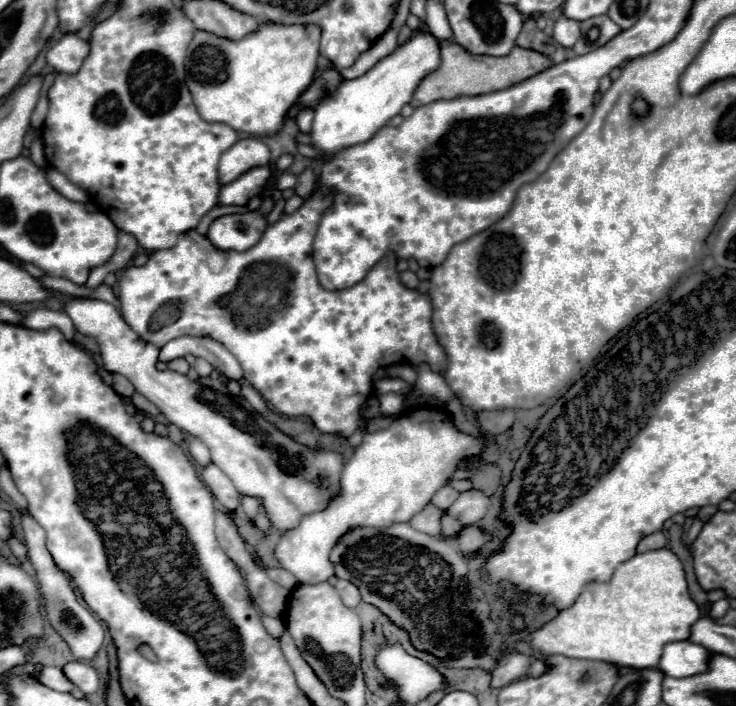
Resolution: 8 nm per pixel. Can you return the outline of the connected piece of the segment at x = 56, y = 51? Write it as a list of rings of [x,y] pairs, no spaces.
[[[64,34],[58,44],[54,44],[48,54],[46,62],[56,70],[64,74],[76,74],[80,70],[80,64],[88,56],[88,42],[78,38],[76,34]]]

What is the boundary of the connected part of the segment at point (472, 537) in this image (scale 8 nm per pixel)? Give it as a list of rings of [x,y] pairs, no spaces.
[[[470,526],[470,528],[464,528],[458,536],[458,546],[460,550],[466,554],[466,556],[474,556],[474,552],[488,540],[488,536],[484,532],[480,532],[478,528]]]

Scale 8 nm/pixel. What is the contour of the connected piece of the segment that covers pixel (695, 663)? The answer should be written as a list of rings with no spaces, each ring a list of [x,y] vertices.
[[[672,642],[664,648],[658,668],[672,678],[688,678],[708,670],[712,652],[696,642]]]

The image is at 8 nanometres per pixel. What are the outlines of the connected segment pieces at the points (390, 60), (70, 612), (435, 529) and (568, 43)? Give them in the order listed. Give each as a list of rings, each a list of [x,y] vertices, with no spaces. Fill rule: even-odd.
[[[418,34],[416,38],[412,38],[408,44],[398,46],[390,56],[386,56],[384,60],[380,60],[374,68],[370,68],[364,76],[342,82],[324,102],[318,104],[314,120],[312,120],[312,130],[310,130],[310,138],[312,138],[312,146],[316,150],[320,150],[324,156],[334,156],[344,148],[356,146],[356,144],[364,144],[368,142],[382,126],[388,124],[388,120],[396,114],[400,114],[402,106],[410,102],[412,92],[416,90],[416,84],[420,84],[420,80],[428,74],[434,72],[440,64],[440,46],[438,40],[432,34]]]
[[[22,514],[22,532],[24,532],[26,548],[28,548],[28,558],[34,566],[36,578],[40,582],[40,592],[44,596],[44,612],[46,612],[48,622],[64,638],[64,642],[70,646],[76,660],[92,660],[104,642],[106,630],[104,630],[102,620],[98,616],[94,616],[92,610],[78,604],[78,598],[74,594],[74,588],[72,588],[68,574],[62,572],[60,568],[56,568],[56,562],[52,560],[52,554],[46,548],[46,532],[42,530],[42,526],[36,520],[32,520],[30,514]]]
[[[428,504],[422,512],[418,512],[410,524],[412,528],[416,528],[418,532],[424,532],[424,534],[430,534],[430,536],[440,536],[440,518],[444,516],[442,510],[438,510],[436,506]]]
[[[560,14],[554,22],[552,38],[564,48],[572,48],[576,44],[576,40],[580,38],[580,22],[578,20],[568,20],[564,14]]]

